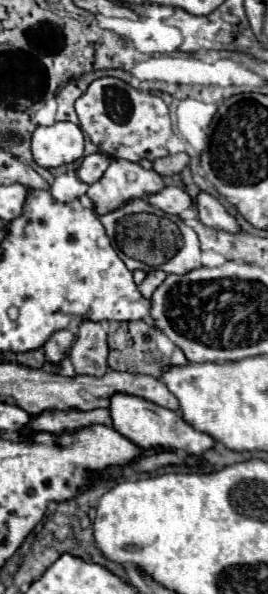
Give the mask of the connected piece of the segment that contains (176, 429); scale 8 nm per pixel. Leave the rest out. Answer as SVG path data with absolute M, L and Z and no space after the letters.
M114 394L110 400L110 414L112 414L112 426L130 442L134 442L138 448L150 450L150 448L172 448L172 450L184 450L186 454L200 456L206 450L216 446L216 440L204 432L194 430L190 424L182 420L180 414L166 410L158 404L152 404L144 398L128 396L128 394Z

